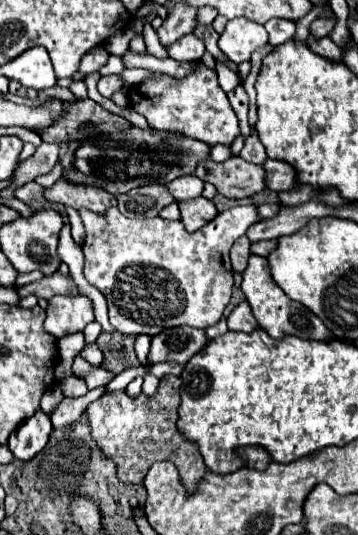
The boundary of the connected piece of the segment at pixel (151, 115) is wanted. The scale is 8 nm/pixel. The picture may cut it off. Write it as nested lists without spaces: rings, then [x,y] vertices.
[[[203,63],[183,79],[153,73],[141,83],[129,87],[129,105],[147,119],[151,129],[181,133],[185,137],[205,141],[211,147],[217,143],[231,145],[239,135],[237,115],[231,109],[225,91],[217,83],[217,73]]]

